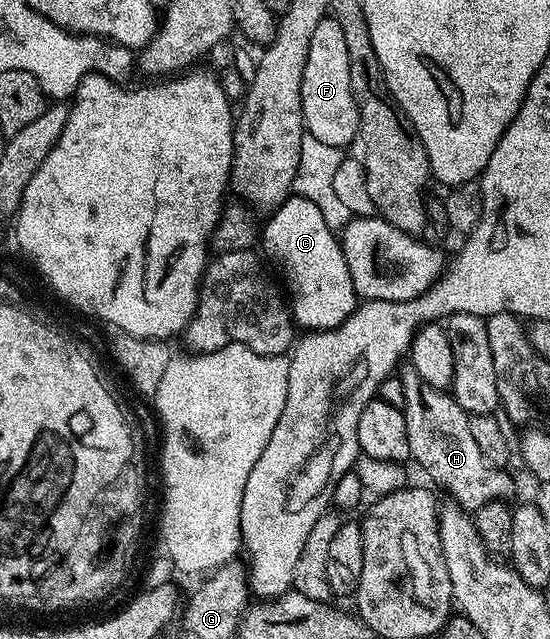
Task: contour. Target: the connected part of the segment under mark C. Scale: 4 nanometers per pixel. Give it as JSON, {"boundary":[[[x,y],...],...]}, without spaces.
{"boundary":[[[291,194],[270,213],[270,220],[263,226],[261,240],[266,250],[281,264],[292,292],[289,294],[290,311],[294,323],[306,331],[325,331],[341,325],[357,308],[359,297],[351,282],[346,256],[342,252],[338,235],[328,226],[319,206],[311,200]]]}

